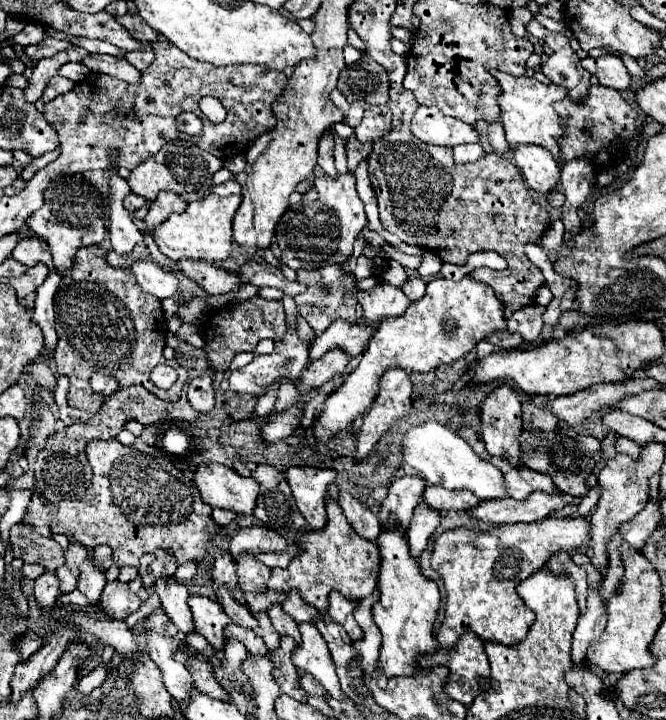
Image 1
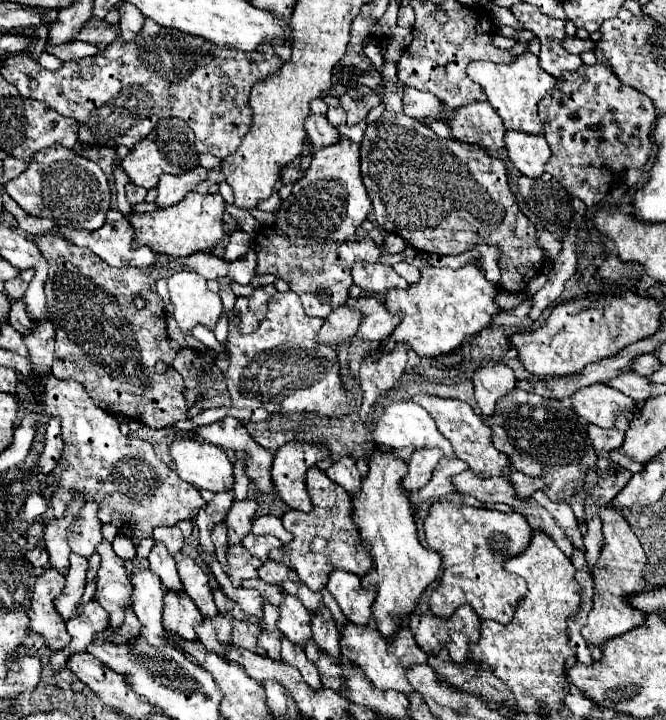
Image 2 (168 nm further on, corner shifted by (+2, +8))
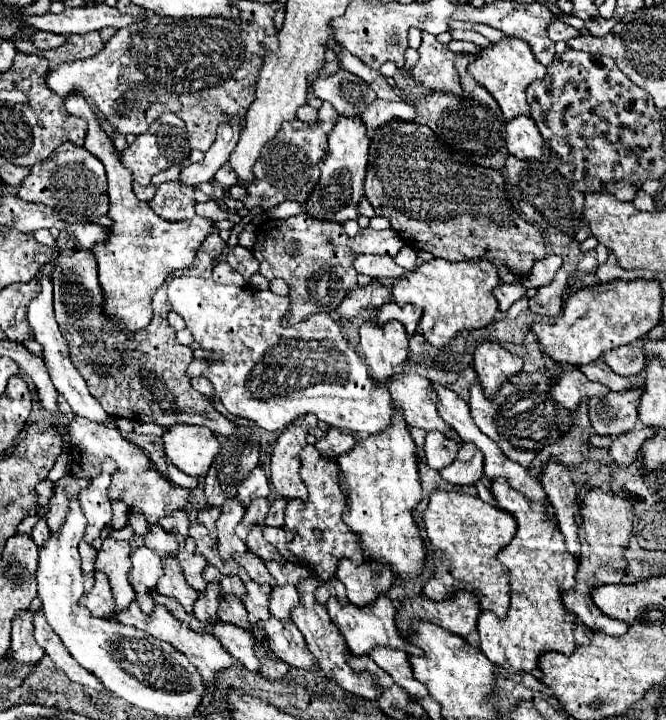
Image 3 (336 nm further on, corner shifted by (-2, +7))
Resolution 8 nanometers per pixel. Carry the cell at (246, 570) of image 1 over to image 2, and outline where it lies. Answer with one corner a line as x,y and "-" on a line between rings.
253,500
235,502
225,518
229,530
229,546
241,544
241,540
251,532
251,518
257,512
257,504

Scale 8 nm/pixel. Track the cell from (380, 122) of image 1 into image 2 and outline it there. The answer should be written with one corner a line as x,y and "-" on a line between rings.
365,86
349,88
339,100
347,112
347,126
355,126
357,122
361,122
367,116
367,112
379,106
381,102
379,94
375,94
371,88
365,88

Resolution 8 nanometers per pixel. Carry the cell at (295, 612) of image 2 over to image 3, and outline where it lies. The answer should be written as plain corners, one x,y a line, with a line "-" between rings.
275,585
271,589
271,615
277,619
291,619
291,609
299,605
295,585

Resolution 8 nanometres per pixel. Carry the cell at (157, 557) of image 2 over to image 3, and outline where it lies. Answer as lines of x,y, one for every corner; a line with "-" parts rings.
147,525
147,533
143,535
145,545
159,551
161,555
173,555
177,549
177,537
173,533
167,533
159,525

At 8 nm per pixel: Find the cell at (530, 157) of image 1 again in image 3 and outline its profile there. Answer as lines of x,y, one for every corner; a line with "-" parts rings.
517,117
507,123
507,149
519,159
539,159
543,155
543,137
531,117

